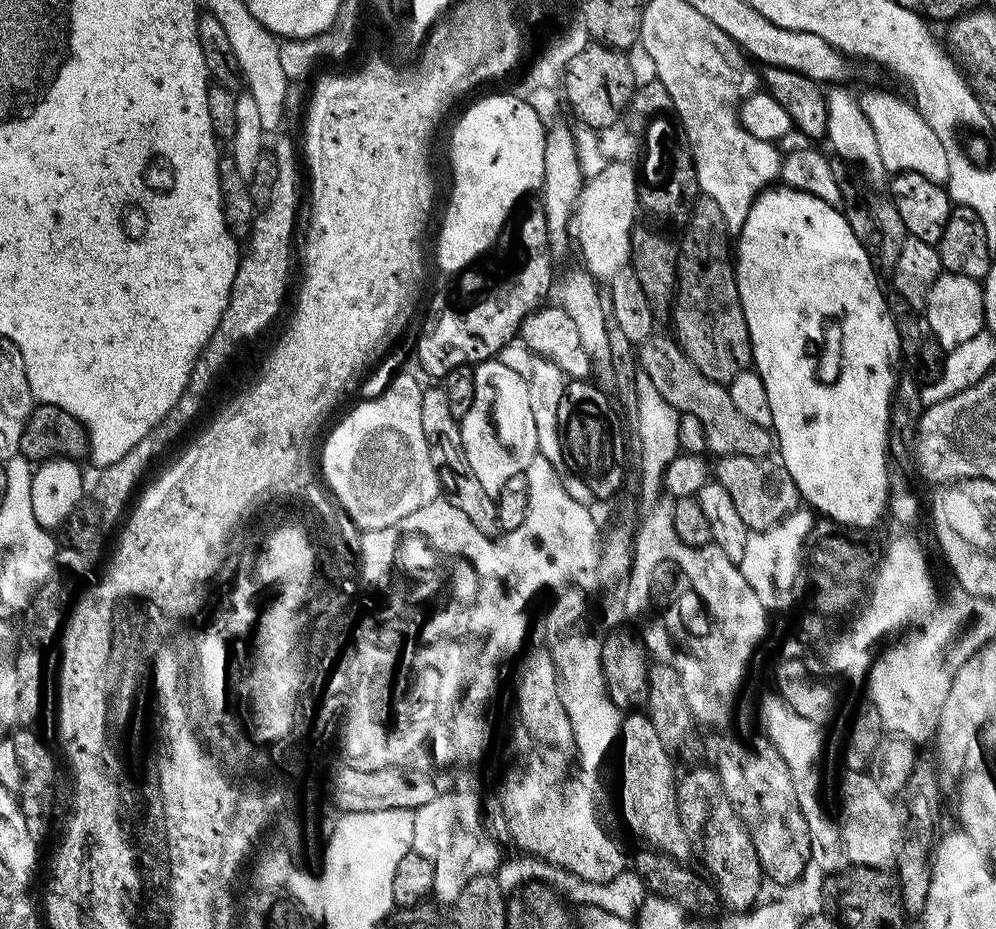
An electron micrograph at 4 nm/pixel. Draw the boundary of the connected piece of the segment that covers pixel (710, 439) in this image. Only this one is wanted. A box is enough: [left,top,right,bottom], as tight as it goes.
[638,334,773,458]

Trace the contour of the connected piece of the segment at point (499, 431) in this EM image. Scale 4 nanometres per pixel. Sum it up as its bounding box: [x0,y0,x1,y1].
[460,358,540,497]

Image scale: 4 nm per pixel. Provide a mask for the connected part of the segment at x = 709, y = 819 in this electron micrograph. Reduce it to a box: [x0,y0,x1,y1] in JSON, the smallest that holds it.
[677,768,766,913]

